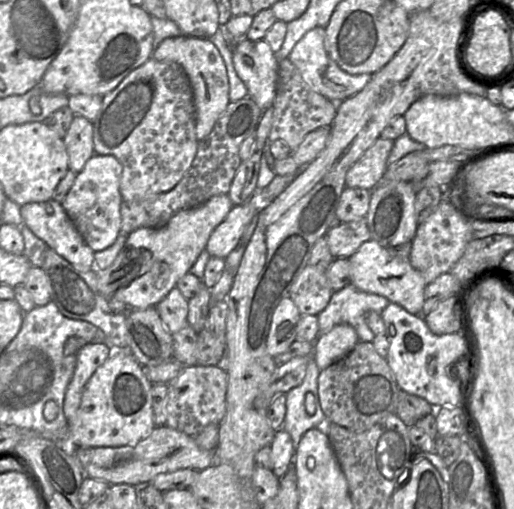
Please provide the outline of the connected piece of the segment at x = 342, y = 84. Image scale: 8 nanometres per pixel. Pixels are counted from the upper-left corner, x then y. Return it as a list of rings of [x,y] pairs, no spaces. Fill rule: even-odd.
[[[325,27],[308,31],[294,46],[289,60],[296,66],[303,81],[315,92],[332,102],[339,103],[360,92],[371,80],[373,74],[352,75],[343,71],[327,54],[324,48]]]

